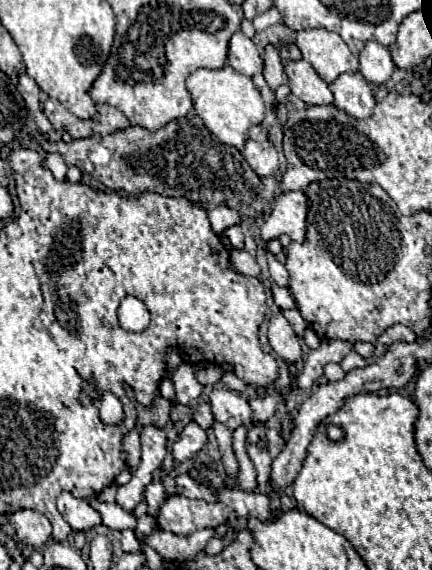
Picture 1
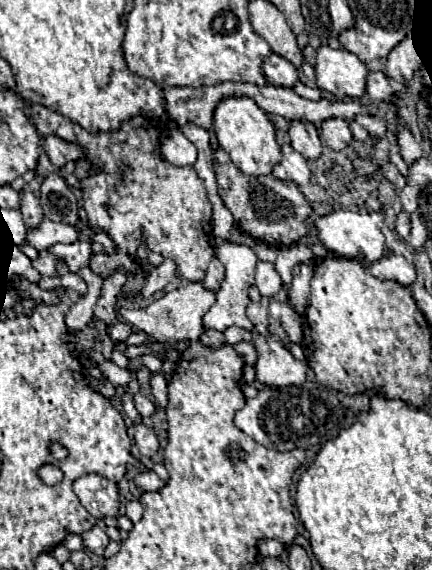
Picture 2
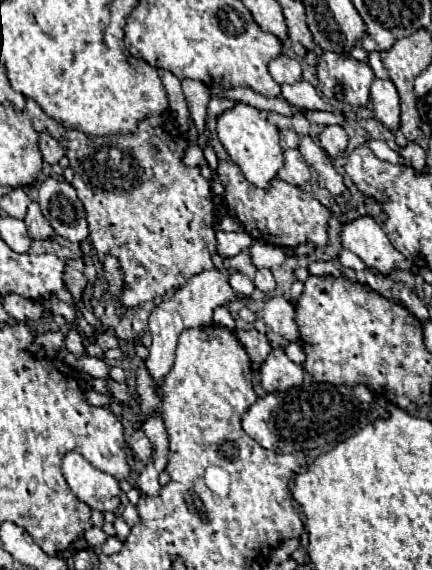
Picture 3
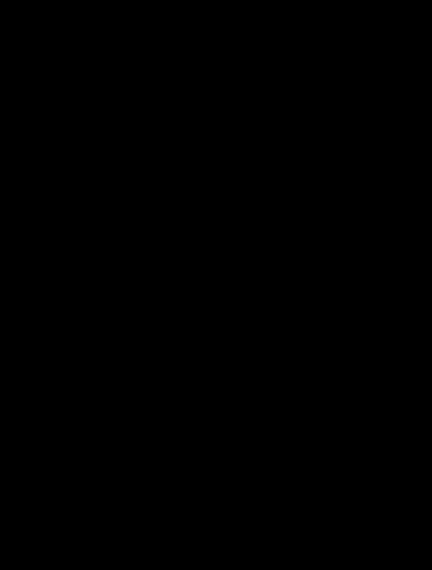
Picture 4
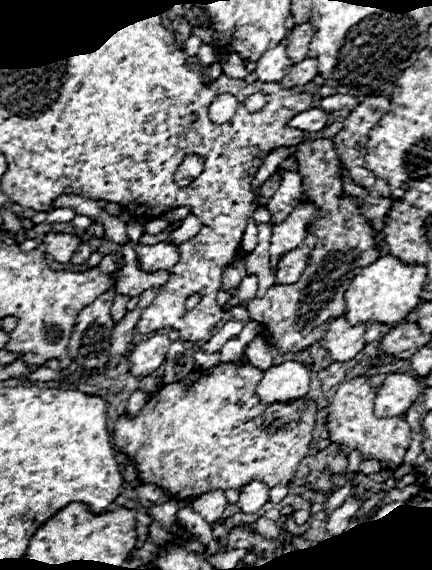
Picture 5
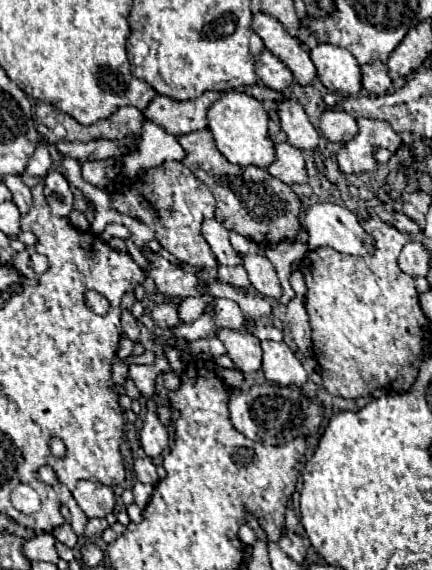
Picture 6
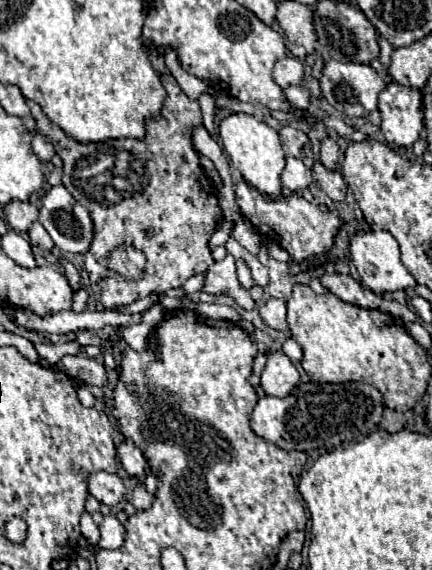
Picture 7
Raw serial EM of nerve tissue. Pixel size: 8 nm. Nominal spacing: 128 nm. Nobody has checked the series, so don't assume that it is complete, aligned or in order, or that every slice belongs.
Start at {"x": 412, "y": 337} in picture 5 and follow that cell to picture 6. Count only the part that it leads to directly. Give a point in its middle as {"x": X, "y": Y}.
{"x": 295, "y": 121}

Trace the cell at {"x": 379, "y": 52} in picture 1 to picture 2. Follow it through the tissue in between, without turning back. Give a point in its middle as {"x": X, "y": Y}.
{"x": 378, "y": 84}

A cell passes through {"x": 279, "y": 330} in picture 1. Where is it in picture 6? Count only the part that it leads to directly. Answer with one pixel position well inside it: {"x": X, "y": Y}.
{"x": 279, "y": 364}

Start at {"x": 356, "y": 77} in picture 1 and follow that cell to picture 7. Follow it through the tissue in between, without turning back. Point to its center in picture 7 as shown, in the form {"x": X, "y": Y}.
{"x": 329, "y": 150}

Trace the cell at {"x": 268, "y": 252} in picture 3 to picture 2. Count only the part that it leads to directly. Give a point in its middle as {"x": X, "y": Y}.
{"x": 230, "y": 311}

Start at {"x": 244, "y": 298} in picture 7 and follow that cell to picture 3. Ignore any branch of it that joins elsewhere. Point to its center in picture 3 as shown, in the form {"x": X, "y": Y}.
{"x": 191, "y": 308}

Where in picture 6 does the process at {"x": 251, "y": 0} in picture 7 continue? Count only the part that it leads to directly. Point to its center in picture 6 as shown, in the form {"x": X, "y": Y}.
{"x": 276, "y": 38}

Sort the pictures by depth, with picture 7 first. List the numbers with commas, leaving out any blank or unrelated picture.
7, 3, 2, 6, 5, 1

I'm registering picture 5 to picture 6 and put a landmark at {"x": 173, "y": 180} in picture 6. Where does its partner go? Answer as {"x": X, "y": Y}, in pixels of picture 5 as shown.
{"x": 317, "y": 234}

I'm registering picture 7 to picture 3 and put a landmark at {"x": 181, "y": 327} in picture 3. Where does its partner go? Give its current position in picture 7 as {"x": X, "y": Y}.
{"x": 178, "y": 327}

